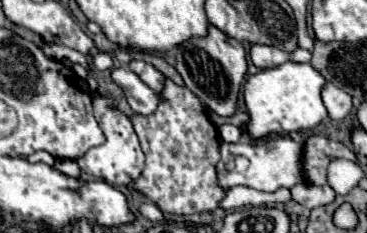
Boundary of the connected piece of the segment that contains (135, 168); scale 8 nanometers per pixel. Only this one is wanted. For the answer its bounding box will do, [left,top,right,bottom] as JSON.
[77,92,145,186]

